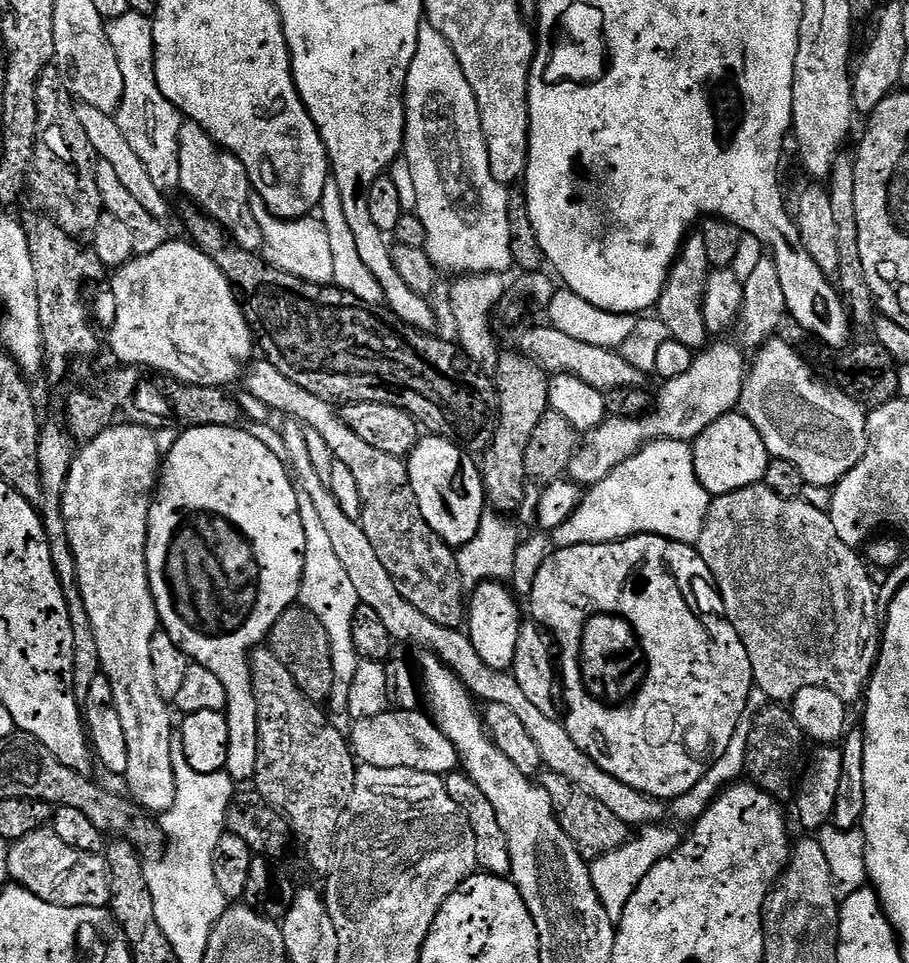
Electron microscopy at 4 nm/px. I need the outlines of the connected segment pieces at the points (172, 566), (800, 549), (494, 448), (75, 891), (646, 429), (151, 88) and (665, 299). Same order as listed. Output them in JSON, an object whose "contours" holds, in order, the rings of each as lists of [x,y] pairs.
{"contours":[[[[202,426],[201,428],[189,428],[177,435],[174,450],[170,450],[163,457],[158,487],[152,498],[152,509],[148,519],[148,545],[146,546],[148,581],[150,582],[152,597],[156,603],[159,627],[168,632],[170,638],[174,638],[174,642],[186,653],[189,661],[206,666],[206,670],[210,670],[222,681],[222,687],[226,690],[226,698],[228,699],[226,715],[230,726],[226,771],[236,782],[240,782],[240,780],[251,781],[256,775],[256,763],[258,762],[258,702],[254,702],[250,657],[257,648],[267,641],[274,622],[278,622],[282,613],[297,603],[305,554],[306,530],[302,530],[300,496],[297,485],[281,457],[275,456],[270,450],[266,450],[266,446],[262,446],[262,442],[258,442],[258,438],[254,438],[240,426],[235,428]]],[[[763,483],[746,486],[744,489],[734,490],[733,493],[717,496],[709,503],[702,534],[694,547],[700,553],[702,562],[710,566],[724,609],[728,612],[728,621],[734,626],[734,630],[738,630],[738,638],[742,638],[742,646],[746,646],[746,654],[750,654],[755,687],[759,691],[761,688],[769,696],[767,698],[769,701],[790,702],[798,694],[798,690],[806,690],[806,686],[822,686],[826,690],[834,690],[834,694],[838,694],[838,698],[846,702],[853,702],[852,700],[856,699],[859,701],[865,695],[868,681],[871,680],[872,672],[876,668],[876,657],[880,654],[882,639],[882,616],[876,605],[878,588],[875,583],[872,585],[872,580],[868,577],[869,565],[865,557],[838,538],[828,512],[815,509],[801,498],[795,500],[782,498]]],[[[505,351],[498,362],[494,377],[500,417],[494,430],[494,438],[479,461],[480,477],[484,479],[484,494],[487,503],[501,514],[513,514],[524,504],[524,491],[530,488],[526,474],[526,446],[530,434],[542,422],[542,414],[550,411],[548,402],[549,373],[545,372],[531,356],[523,351]]],[[[48,826],[34,830],[34,834],[26,834],[26,838],[11,841],[8,875],[19,887],[30,890],[30,894],[47,904],[67,908],[108,908],[110,905],[107,859],[66,846],[66,842]]],[[[720,338],[715,342],[709,343],[703,350],[697,351],[692,357],[692,365],[680,377],[673,380],[663,381],[660,396],[655,397],[650,411],[642,416],[608,416],[597,428],[591,429],[583,437],[582,443],[576,449],[574,458],[570,462],[567,475],[575,483],[581,486],[591,486],[602,482],[614,469],[626,458],[630,458],[645,444],[652,443],[653,440],[682,440],[692,442],[698,437],[711,423],[714,423],[723,415],[731,413],[740,403],[742,386],[746,375],[746,356],[736,344]]],[[[130,11],[122,14],[122,18],[107,21],[106,27],[108,41],[110,46],[114,46],[114,54],[122,70],[124,93],[120,108],[114,114],[118,126],[126,142],[130,142],[134,154],[142,158],[142,166],[146,166],[146,174],[150,174],[154,186],[158,186],[165,194],[175,193],[180,187],[178,138],[182,117],[164,97],[162,90],[158,90],[152,20]]],[[[689,235],[671,270],[668,271],[668,281],[654,309],[655,315],[668,327],[669,337],[693,350],[703,349],[710,340],[704,317],[704,295],[708,285],[708,273],[711,271],[713,266],[710,258],[706,258],[706,242],[703,235]]]]}

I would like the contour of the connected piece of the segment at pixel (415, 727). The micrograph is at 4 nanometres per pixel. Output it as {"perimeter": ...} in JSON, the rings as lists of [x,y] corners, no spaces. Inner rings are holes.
{"perimeter":[[[389,710],[378,714],[378,718],[362,718],[351,725],[350,747],[353,756],[360,764],[369,764],[379,768],[405,768],[406,770],[422,770],[426,774],[447,776],[461,767],[460,755],[442,734],[431,715],[423,711]]]}

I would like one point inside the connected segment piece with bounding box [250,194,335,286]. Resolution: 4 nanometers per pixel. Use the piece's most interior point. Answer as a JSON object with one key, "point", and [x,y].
{"point":[301,247]}

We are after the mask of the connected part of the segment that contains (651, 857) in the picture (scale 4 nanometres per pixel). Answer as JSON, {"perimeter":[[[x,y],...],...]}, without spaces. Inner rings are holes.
{"perimeter":[[[657,822],[639,829],[640,832],[631,837],[627,844],[622,845],[605,856],[595,857],[591,861],[592,881],[594,890],[598,890],[598,898],[606,910],[606,914],[613,922],[619,922],[624,916],[626,902],[630,902],[630,894],[638,890],[638,882],[650,874],[650,870],[662,858],[666,858],[682,842],[681,833],[676,833],[672,828],[663,828],[663,823]]]}

